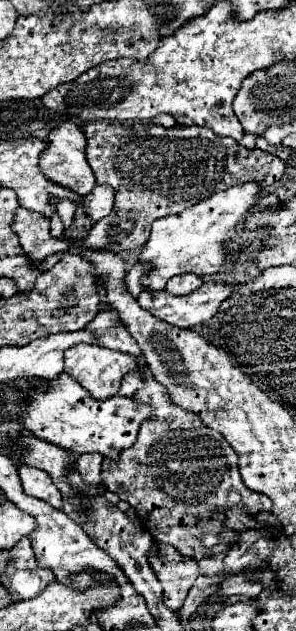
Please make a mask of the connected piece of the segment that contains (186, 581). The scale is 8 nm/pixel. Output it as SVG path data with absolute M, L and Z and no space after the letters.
M177 556L177 560L165 560L155 562L153 570L163 584L163 602L171 610L179 610L183 606L183 600L189 592L189 588L195 584L199 572L193 560L185 556Z

